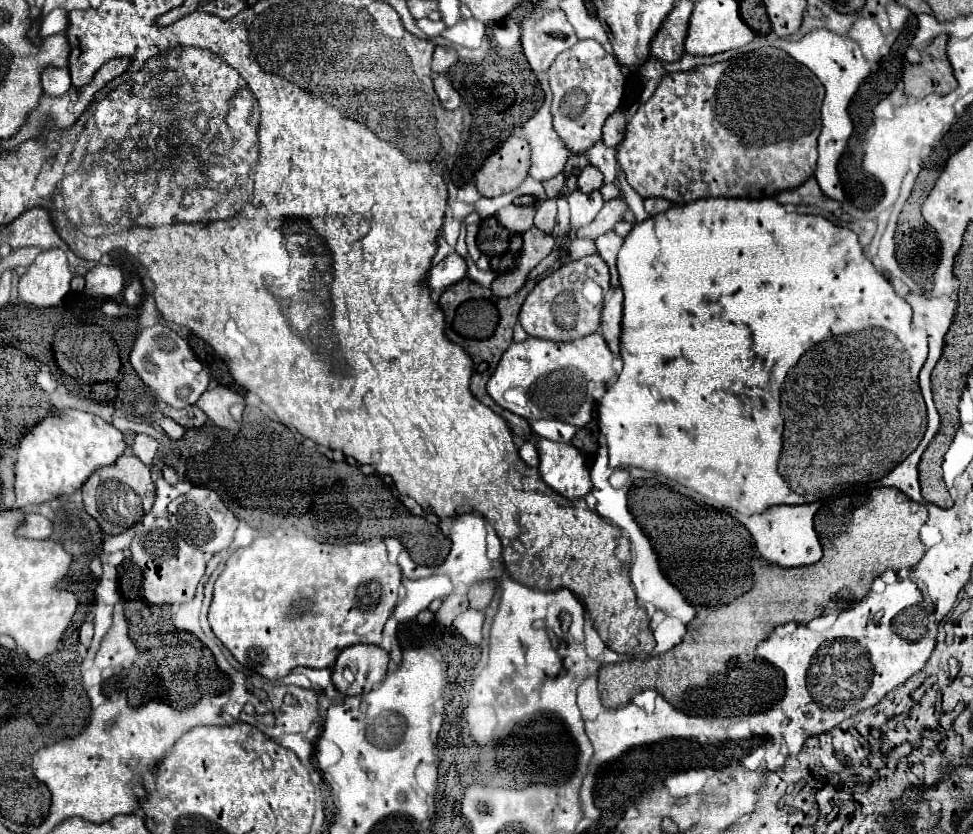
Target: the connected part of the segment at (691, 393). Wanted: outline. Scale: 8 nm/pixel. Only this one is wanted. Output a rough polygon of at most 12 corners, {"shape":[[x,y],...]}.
{"shape":[[772,197],[636,223],[618,253],[610,467],[742,515],[810,345],[928,357],[858,237]]}

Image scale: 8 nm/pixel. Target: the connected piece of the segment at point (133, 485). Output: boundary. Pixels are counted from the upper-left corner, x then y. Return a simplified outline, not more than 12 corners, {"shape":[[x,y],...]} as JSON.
{"shape":[[138,457],[92,473],[86,513],[108,537],[152,509],[156,487]]}

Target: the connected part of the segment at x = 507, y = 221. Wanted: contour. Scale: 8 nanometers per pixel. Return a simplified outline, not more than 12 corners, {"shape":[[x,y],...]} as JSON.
{"shape":[[502,207],[494,217],[510,233],[526,233],[534,207]]}

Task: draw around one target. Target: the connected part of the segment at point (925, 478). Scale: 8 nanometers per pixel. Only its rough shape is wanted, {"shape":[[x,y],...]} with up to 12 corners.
{"shape":[[930,441],[920,459],[920,487],[926,503],[950,507],[942,481],[948,445]]}

